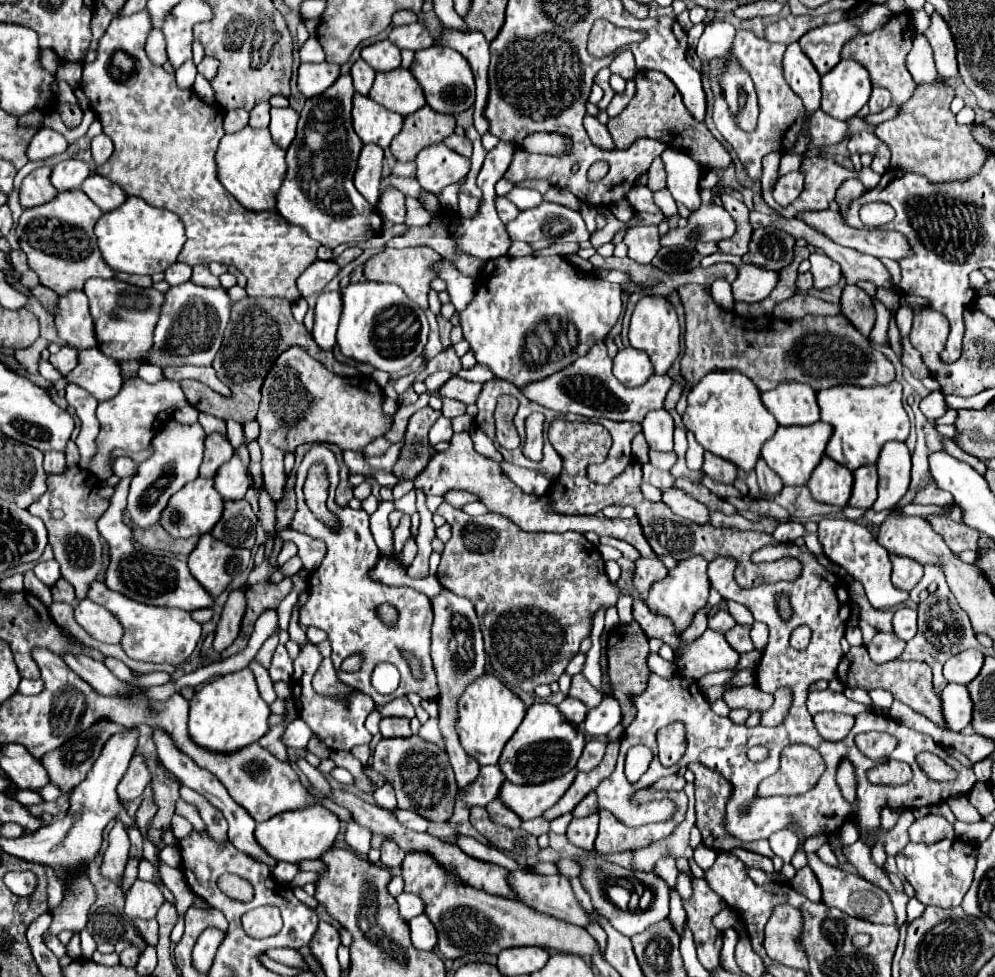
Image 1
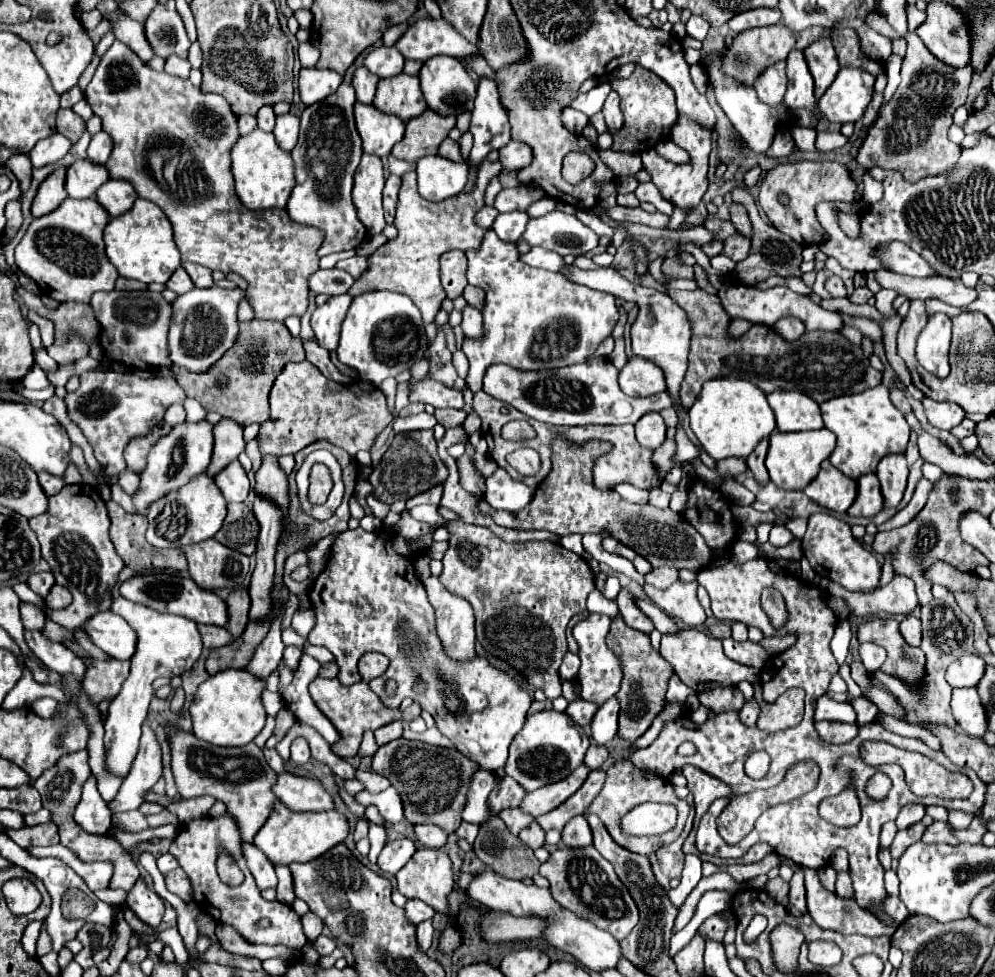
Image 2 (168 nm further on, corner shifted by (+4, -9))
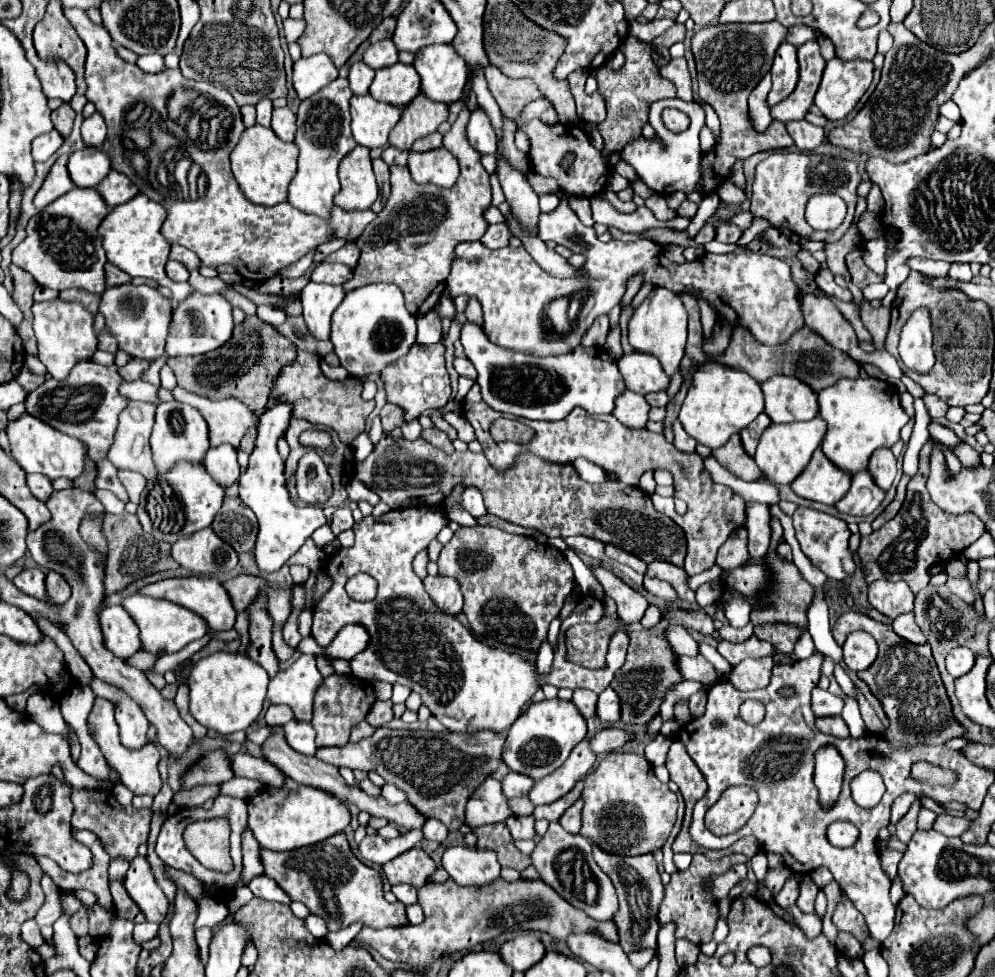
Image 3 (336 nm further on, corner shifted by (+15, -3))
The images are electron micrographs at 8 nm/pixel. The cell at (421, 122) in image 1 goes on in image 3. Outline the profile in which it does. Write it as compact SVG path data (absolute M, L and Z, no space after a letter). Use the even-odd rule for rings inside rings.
M420 93L414 101L410 101L404 107L402 119L390 133L390 145L398 149L410 149L416 139L434 133L438 125L444 123L446 119L448 119L448 105L436 103Z

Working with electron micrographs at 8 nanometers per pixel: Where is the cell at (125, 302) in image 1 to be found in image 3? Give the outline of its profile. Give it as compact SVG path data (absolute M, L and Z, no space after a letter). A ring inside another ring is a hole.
M120 285L110 287L102 295L100 313L106 317L106 329L118 339L118 347L138 359L158 359L164 353L166 337L168 337L168 325L172 319L172 307L170 301L152 287L140 285Z

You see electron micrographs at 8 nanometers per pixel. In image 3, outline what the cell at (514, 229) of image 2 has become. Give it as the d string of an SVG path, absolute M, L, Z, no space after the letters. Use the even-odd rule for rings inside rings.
M500 223L500 225L490 225L484 237L480 239L480 243L488 249L502 249L508 245L508 239L510 239L510 231L506 223Z

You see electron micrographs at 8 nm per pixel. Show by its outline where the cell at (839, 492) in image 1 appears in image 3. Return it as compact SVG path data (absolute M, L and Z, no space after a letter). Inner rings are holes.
M816 449L806 469L792 481L790 487L802 499L834 505L846 495L850 481L850 473L844 473L842 469L832 465L832 461L828 461L828 457L820 449Z

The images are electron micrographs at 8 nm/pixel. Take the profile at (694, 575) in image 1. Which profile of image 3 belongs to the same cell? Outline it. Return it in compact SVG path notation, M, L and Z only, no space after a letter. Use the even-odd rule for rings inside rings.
M646 575L646 577L644 577L644 587L646 587L648 593L664 599L666 603L674 603L674 601L678 599L676 591L674 591L672 585L668 585L666 581L660 581L660 579L654 579L654 577L648 577L648 575Z

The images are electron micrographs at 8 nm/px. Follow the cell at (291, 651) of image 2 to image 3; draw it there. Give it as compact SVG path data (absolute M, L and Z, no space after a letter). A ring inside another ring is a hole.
M292 609L286 625L284 625L284 641L290 647L296 647L300 643L300 633L298 633L298 615L302 613L302 609Z

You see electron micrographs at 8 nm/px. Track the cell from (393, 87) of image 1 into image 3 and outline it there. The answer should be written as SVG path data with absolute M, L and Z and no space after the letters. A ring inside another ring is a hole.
M396 63L376 71L374 83L370 85L370 95L384 103L406 107L420 93L420 75L414 65Z

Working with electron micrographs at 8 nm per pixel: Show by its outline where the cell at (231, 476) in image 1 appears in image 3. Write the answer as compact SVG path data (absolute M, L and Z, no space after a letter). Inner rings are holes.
M232 445L210 447L204 457L204 467L222 487L230 487L240 477L236 447Z

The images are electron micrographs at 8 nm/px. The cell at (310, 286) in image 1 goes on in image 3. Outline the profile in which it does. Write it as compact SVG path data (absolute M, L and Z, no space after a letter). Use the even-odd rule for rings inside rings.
M320 263L312 269L310 275L312 281L316 283L332 283L332 285L342 285L348 279L352 279L352 269L342 265L342 263Z

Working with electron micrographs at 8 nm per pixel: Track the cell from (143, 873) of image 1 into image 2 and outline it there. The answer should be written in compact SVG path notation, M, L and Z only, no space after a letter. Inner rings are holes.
M110 888L97 890L94 893L100 900L106 902L107 904L114 905L120 905L126 902L128 895L128 892L123 889L112 890Z

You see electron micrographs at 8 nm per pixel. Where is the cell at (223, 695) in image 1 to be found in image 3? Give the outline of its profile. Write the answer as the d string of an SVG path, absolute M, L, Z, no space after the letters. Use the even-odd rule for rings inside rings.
M216 653L194 663L188 675L190 687L190 713L206 729L214 729L222 735L244 731L256 721L262 711L262 703L268 687L268 673L242 653Z

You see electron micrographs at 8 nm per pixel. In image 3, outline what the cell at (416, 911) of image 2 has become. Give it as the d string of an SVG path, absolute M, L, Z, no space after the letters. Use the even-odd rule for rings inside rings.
M400 883L400 885L394 885L392 887L392 893L398 897L398 901L402 901L404 905L412 905L416 903L416 893L418 889L414 885L408 885L408 883Z

